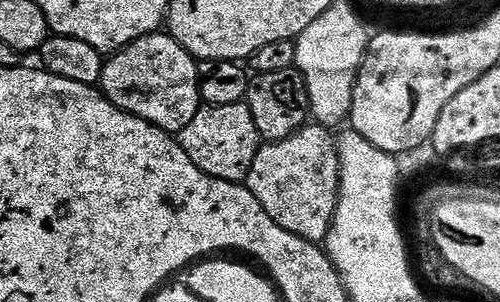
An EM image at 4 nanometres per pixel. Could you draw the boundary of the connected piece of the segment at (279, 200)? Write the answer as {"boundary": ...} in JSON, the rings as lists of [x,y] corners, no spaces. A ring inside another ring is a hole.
{"boundary":[[[316,123],[306,124],[286,141],[262,144],[247,170],[248,196],[256,202],[261,212],[280,229],[310,243],[324,242],[337,213],[338,146],[333,145],[329,133],[328,128]]]}

